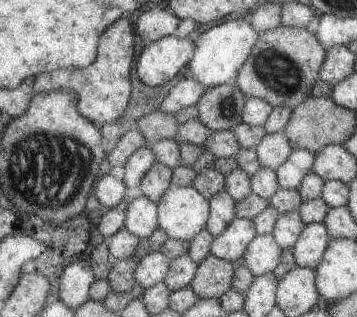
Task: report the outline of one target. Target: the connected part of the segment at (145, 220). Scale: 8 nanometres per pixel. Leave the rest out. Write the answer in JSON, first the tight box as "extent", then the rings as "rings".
{"extent":[122,195,158,239],"rings":[[[143,195],[129,201],[125,208],[125,218],[122,226],[127,232],[139,239],[144,239],[158,228],[156,222],[156,203]]]}

